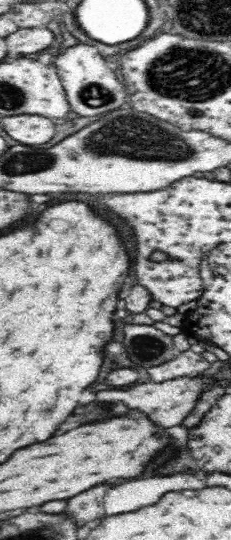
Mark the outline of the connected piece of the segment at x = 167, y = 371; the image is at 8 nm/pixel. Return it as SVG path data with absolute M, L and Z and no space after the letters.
M189 349L180 352L177 357L173 357L162 365L147 368L147 374L151 375L153 381L161 383L161 381L167 381L167 379L197 377L209 367L209 361L206 361L201 354Z

